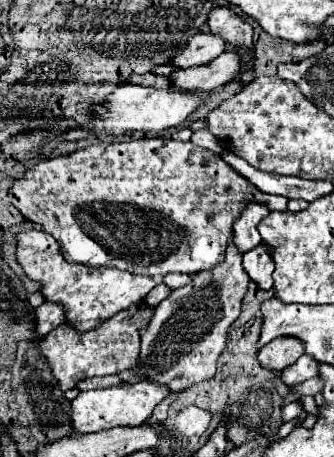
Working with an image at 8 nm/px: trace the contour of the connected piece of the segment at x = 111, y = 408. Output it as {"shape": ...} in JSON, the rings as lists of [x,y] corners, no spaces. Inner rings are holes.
{"shape":[[[142,380],[136,384],[122,384],[122,386],[114,386],[114,388],[80,392],[78,398],[72,400],[72,426],[78,434],[108,430],[108,428],[116,428],[116,426],[138,426],[148,416],[152,416],[154,408],[168,396],[168,392],[170,392],[168,386],[162,386],[162,384],[150,382],[150,380]]]}

